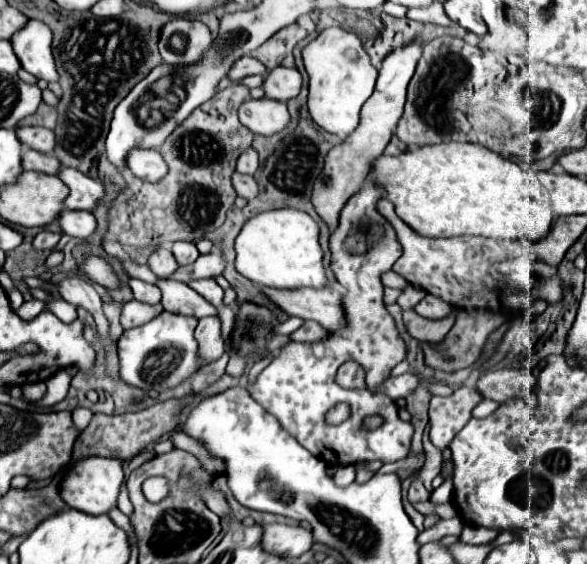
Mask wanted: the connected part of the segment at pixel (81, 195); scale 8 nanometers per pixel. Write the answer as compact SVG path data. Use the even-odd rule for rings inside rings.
M63 167L63 173L59 173L59 179L69 187L65 209L93 211L99 205L99 201L105 197L103 183L79 173L77 169Z

